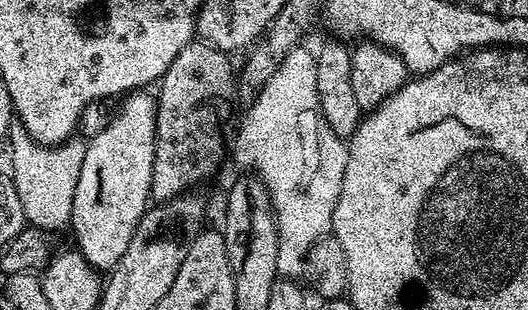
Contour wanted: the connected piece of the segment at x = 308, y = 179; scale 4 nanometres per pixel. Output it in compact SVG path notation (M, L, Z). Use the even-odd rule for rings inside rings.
M305 46L291 49L285 61L274 70L260 88L256 89L253 105L241 120L237 141L232 141L231 156L241 167L248 170L265 184L273 203L273 217L277 219L277 275L281 278L301 278L305 275L305 255L307 250L321 236L330 235L335 214L335 202L339 202L339 190L343 186L345 153L347 144L336 136L321 119L319 90L315 90L316 55L308 52Z

